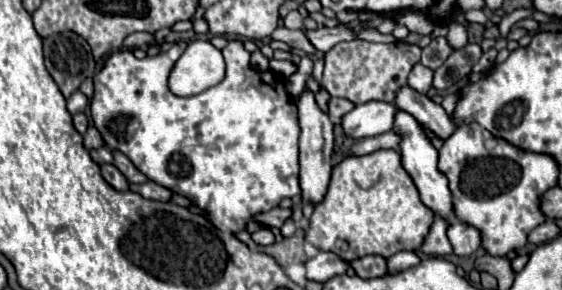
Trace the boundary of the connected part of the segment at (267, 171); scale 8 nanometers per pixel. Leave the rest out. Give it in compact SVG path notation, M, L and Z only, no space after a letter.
M230 40L230 44L222 50L222 56L226 60L226 78L218 86L212 86L212 88L208 88L208 90L204 90L204 92L200 92L196 96L190 96L190 98L174 96L168 90L168 74L174 68L174 62L182 56L184 48L186 48L186 42L176 42L168 52L156 54L156 56L146 56L144 60L138 60L130 50L118 50L114 54L110 54L108 60L106 60L106 64L104 64L104 68L94 78L94 98L90 102L92 122L94 122L96 130L102 134L104 144L110 150L124 152L136 164L136 168L140 172L144 172L144 176L148 180L152 180L152 182L168 188L174 194L180 194L180 196L188 198L194 206L198 206L200 210L204 210L208 214L208 222L212 226L220 228L222 232L238 234L238 232L242 232L246 228L246 224L250 220L254 220L256 214L268 212L268 210L276 208L282 198L292 198L292 196L298 196L300 194L300 182L298 182L298 134L300 134L300 128L298 128L298 110L288 100L288 92L284 88L284 80L280 80L273 71L267 70L262 73L254 69L250 65L250 52L244 50L244 46L242 46L240 40Z

